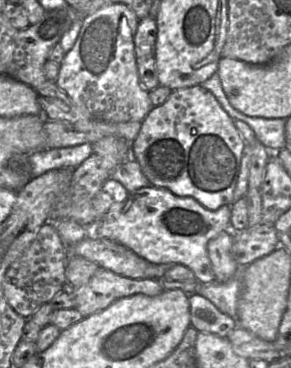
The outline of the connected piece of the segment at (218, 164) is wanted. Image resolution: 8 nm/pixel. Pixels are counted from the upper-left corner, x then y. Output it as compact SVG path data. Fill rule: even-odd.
M200 85L173 90L167 100L160 106L152 107L141 122L141 128L136 138L130 143L131 158L138 162L142 173L153 187L168 189L178 197L192 197L208 210L217 210L223 205L234 202L234 191L239 176L241 159L247 144L235 127L234 120L226 113L214 95Z

